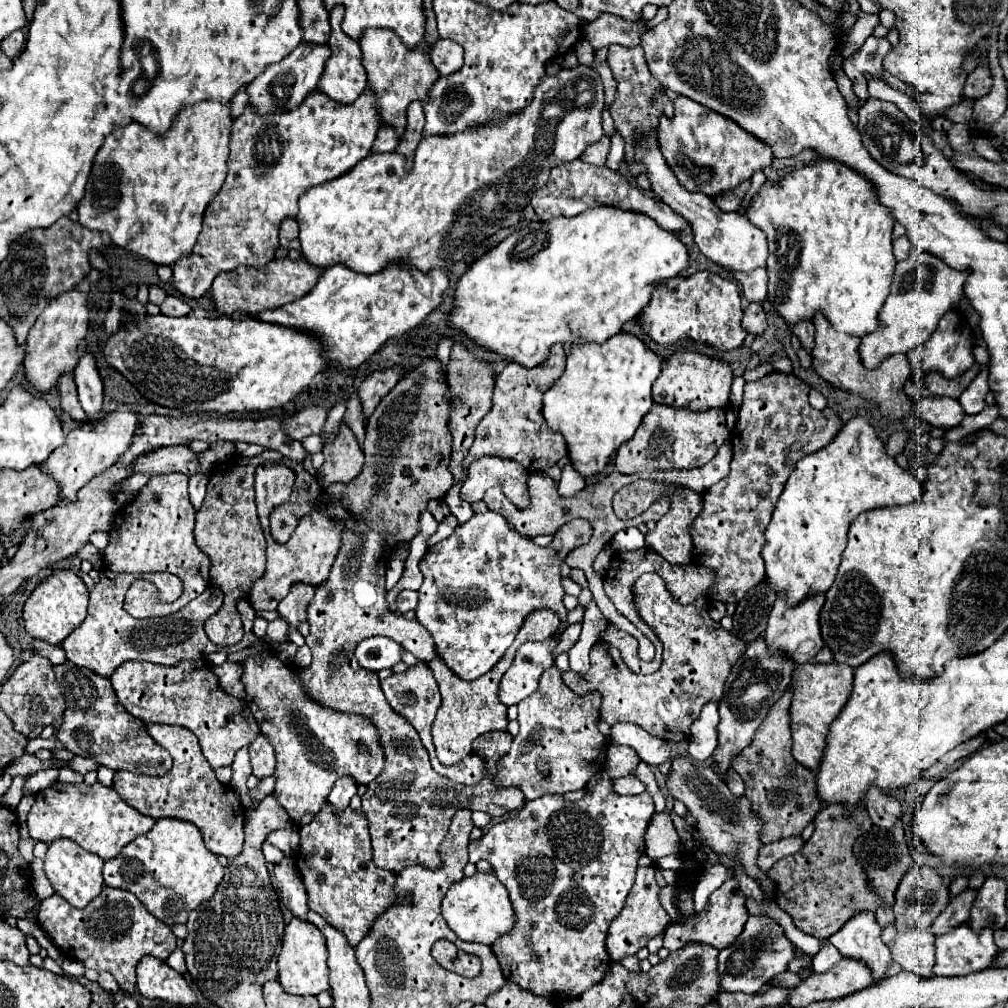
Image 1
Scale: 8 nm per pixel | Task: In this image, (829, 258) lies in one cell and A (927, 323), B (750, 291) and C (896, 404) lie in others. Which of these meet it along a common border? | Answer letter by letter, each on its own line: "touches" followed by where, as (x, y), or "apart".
A: touches (884, 301)
B: touches (767, 282)
C: touches (832, 325)

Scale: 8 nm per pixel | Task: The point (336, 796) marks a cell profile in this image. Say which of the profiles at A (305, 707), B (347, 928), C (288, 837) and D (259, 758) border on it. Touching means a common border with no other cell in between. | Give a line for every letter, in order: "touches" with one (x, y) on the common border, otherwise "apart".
A: touches (338, 778)
B: touches (336, 808)
C: apart
D: apart

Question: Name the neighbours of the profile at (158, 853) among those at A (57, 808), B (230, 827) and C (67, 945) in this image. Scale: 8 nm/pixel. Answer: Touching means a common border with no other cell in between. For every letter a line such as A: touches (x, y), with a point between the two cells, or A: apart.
A: touches (131, 841)
B: touches (196, 827)
C: touches (140, 901)

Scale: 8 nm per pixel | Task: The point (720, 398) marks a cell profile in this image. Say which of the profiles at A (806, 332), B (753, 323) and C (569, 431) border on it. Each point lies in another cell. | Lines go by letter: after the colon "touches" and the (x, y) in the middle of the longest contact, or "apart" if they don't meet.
A: apart
B: apart
C: touches (654, 381)

